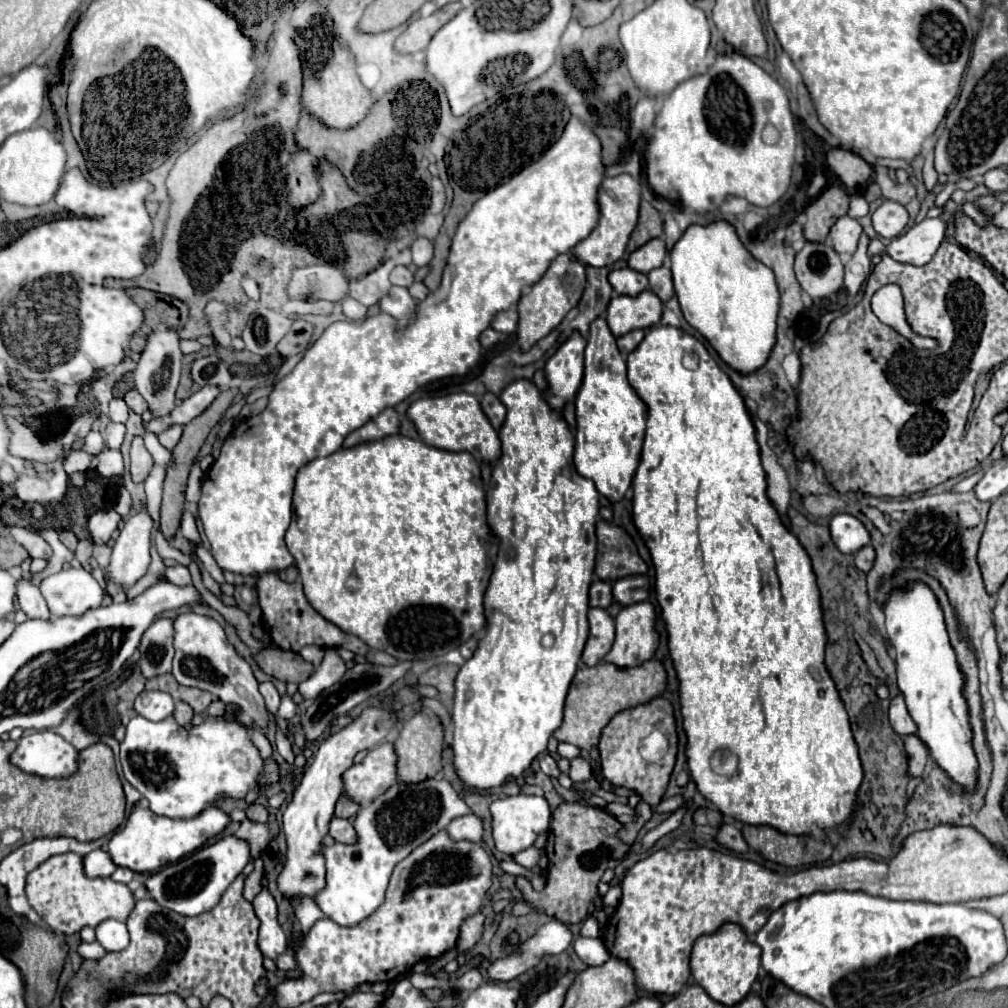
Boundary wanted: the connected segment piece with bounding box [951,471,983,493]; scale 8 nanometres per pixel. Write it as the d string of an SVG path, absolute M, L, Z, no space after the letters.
M979 471L979 473L975 473L975 475L971 475L971 477L965 477L965 479L961 479L961 481L957 481L953 487L951 487L951 491L953 493L963 493L963 491L971 491L973 487L975 487L975 483L979 481L979 477L981 477L983 473Z

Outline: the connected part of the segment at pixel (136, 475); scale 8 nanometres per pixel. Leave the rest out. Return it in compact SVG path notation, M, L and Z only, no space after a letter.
M133 437L131 443L131 477L133 481L145 481L153 467L153 457L143 445L143 437Z

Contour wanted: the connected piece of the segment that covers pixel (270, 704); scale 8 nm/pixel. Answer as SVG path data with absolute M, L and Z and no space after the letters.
M263 681L263 683L259 683L259 691L261 691L261 695L263 695L265 703L267 703L267 709L275 715L277 709L279 709L279 701L281 701L275 685L271 681Z

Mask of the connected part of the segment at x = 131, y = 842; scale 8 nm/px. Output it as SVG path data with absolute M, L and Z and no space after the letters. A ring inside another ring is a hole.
M135 807L123 825L121 831L115 831L113 839L109 841L109 855L115 865L127 867L131 871L139 873L155 873L161 867L179 861L183 855L189 855L197 851L201 845L205 845L211 837L219 835L227 825L231 823L231 817L225 815L219 807L207 807L201 815L195 819L167 819L161 815L151 813L149 809Z

